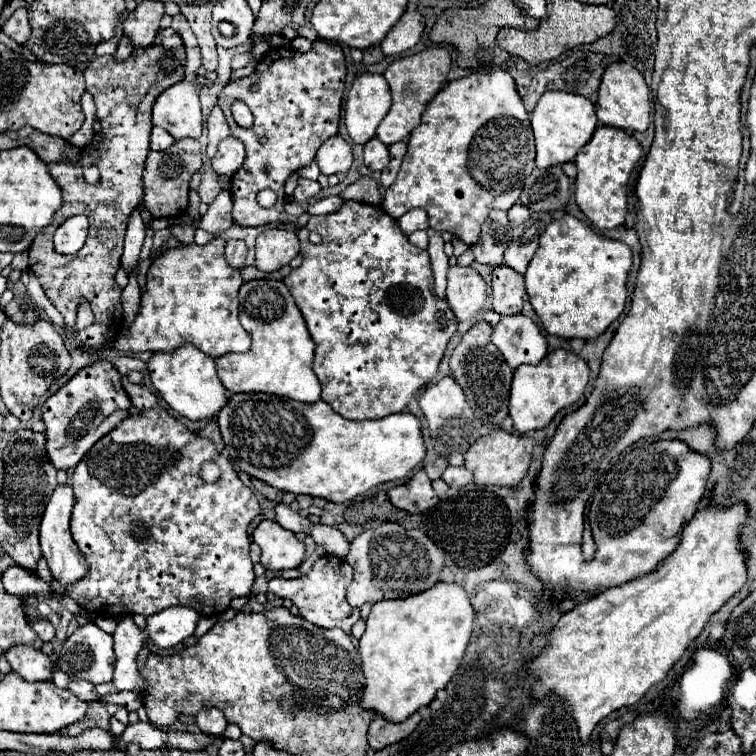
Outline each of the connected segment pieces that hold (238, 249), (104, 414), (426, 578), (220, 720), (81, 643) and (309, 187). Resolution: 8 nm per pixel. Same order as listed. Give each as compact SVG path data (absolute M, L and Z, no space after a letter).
M229 240L225 246L225 260L233 268L243 268L247 256L247 244L243 240Z
M95 360L93 364L81 368L63 388L45 400L41 418L47 424L47 456L51 456L57 470L77 466L97 440L101 440L129 416L129 408L133 404L121 378L123 376L109 360Z
M383 522L377 528L365 530L351 540L347 562L355 570L355 578L347 590L351 606L363 606L365 602L379 602L387 598L407 598L423 592L439 582L439 570L443 568L445 554L435 546L421 530L405 530L399 524Z
M207 708L197 714L197 726L201 732L207 732L211 736L221 736L227 728L227 720L219 708Z
M95 622L79 626L65 642L55 666L93 684L111 682L115 668L113 636L103 632Z
M299 178L299 184L297 184L295 194L293 194L293 200L297 200L297 202L309 202L309 200L313 200L319 192L321 192L319 182Z

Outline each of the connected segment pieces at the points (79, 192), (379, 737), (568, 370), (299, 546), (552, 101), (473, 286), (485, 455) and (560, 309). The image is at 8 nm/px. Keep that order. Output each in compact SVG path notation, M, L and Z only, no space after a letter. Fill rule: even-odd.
M165 28L157 32L151 46L139 48L135 56L129 56L123 62L115 62L111 56L97 56L89 62L83 74L87 82L87 92L91 92L95 98L97 120L103 128L85 148L81 166L63 164L63 160L57 164L49 164L51 176L63 188L63 208L55 214L51 228L43 228L43 232L39 232L39 236L33 240L29 248L29 268L33 268L45 294L63 314L67 330L73 330L75 326L79 298L87 298L91 302L95 322L85 330L71 332L71 338L77 346L99 348L105 342L115 340L123 324L123 290L115 282L115 272L123 254L127 216L135 206L139 206L139 200L143 198L141 174L149 152L149 134L153 128L151 108L163 90L183 80L185 44L179 32L175 32L173 28ZM97 158L101 158L101 180L97 184L87 184L81 168L87 164L97 164ZM75 214L85 214L89 218L89 236L85 246L77 254L65 256L55 252L53 234L69 216Z
M417 712L409 716L405 722L391 722L391 720L385 720L383 716L377 716L369 726L369 746L373 750L381 750L389 744L395 744L407 738L417 728L419 722L421 722L421 716Z
M553 350L539 364L519 366L513 374L509 400L509 416L513 420L513 428L521 434L545 428L559 410L573 406L585 394L587 382L589 382L587 362L581 356L567 350Z
M261 520L261 524L253 530L253 540L261 548L261 564L265 570L279 572L297 568L305 560L305 544L275 520Z
M551 90L541 96L537 102L533 114L531 114L533 134L535 134L535 146L537 146L537 160L535 164L539 168L549 166L561 166L563 162L569 162L575 158L579 148L589 142L597 128L597 114L591 100L587 100L581 94L563 92L563 90Z
M451 266L447 274L447 302L457 320L477 318L487 302L487 284L471 266Z
M493 430L487 436L481 436L463 456L465 456L465 468L473 472L475 484L495 484L495 486L515 486L523 480L531 456L533 456L535 440L529 436L515 436L505 430Z
M571 214L555 218L539 238L539 248L525 272L531 306L543 328L559 338L597 338L625 308L625 282L631 270L631 248L595 234Z

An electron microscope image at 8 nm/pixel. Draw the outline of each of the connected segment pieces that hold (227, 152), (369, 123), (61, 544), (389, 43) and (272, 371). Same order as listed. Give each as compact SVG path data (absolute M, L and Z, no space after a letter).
M227 136L221 144L219 144L219 150L215 154L215 158L211 160L213 162L213 170L217 174L223 174L223 176L233 176L235 170L239 170L239 166L243 164L245 160L245 146L239 138L235 136Z
M361 74L353 80L353 86L349 90L347 108L345 108L345 126L355 144L365 144L375 136L375 130L379 122L385 118L391 106L391 90L387 86L387 80L381 74Z
M59 484L51 496L51 500L45 506L43 518L41 518L41 528L39 528L39 540L41 540L41 552L49 564L49 570L53 574L53 578L57 578L61 582L61 586L67 586L79 578L83 578L87 574L87 562L83 558L83 554L79 552L77 544L71 538L69 532L69 516L73 510L75 498L73 498L73 488L69 484Z
M405 12L395 24L395 28L391 28L391 32L383 38L381 42L383 54L385 56L401 54L413 48L421 40L423 28L425 28L425 20L419 12Z
M249 280L239 290L239 320L241 326L253 338L251 350L245 354L227 354L217 358L217 372L223 386L229 392L265 392L275 396L293 398L299 402L317 402L321 398L321 382L313 372L313 350L315 344L305 326L303 314L299 312L289 288L277 280Z

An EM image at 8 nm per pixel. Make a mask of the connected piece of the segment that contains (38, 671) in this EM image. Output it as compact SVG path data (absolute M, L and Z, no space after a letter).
M19 646L11 648L5 658L11 664L11 670L29 682L49 682L53 676L53 662L41 650Z

